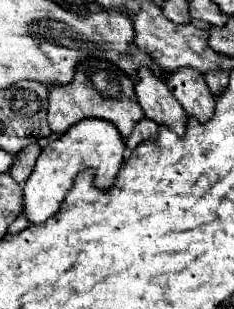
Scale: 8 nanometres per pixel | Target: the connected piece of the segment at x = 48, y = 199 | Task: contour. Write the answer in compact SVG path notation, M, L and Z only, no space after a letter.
M81 120L63 136L53 140L37 158L37 164L23 186L23 214L29 224L37 226L49 220L63 204L65 192L69 192L75 176L87 168L95 170L95 184L101 190L109 190L123 166L123 150L125 142L113 124L105 120Z

